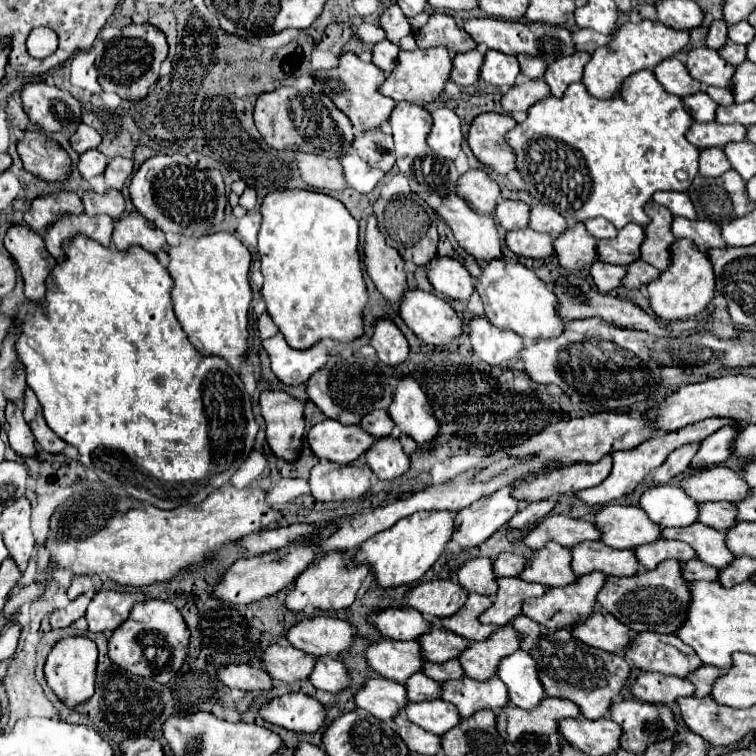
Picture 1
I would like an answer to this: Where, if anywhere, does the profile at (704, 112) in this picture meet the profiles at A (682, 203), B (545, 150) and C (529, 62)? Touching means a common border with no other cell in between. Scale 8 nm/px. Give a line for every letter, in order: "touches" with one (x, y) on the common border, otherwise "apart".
A: apart
B: touches (686, 110)
C: apart

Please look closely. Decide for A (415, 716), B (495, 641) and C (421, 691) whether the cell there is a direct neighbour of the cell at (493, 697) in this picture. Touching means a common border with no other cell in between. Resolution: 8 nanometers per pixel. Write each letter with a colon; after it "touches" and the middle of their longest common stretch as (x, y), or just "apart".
A: touches (455, 707)
B: touches (480, 680)
C: touches (441, 690)

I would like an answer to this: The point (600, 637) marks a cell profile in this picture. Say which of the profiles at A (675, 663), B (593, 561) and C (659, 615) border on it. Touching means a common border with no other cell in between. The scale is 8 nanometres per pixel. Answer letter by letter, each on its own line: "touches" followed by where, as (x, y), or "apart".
A: touches (628, 644)
B: apart
C: touches (621, 622)

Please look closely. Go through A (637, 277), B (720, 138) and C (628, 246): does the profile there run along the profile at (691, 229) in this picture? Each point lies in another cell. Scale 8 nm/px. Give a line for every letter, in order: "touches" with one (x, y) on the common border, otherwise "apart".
A: apart
B: apart
C: apart

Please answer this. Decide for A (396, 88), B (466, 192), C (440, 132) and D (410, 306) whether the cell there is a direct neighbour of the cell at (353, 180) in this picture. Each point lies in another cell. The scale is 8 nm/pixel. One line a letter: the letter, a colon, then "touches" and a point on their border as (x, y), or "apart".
A: apart
B: apart
C: apart
D: apart

